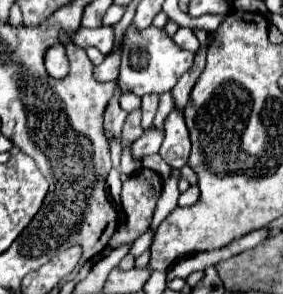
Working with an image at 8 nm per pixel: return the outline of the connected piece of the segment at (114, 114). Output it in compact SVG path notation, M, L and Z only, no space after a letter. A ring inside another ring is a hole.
M117 83L117 88L112 97L112 101L106 107L104 113L104 131L106 137L110 139L110 153L112 153L112 165L114 169L120 167L120 157L122 157L122 147L120 147L120 131L122 131L122 123L126 119L126 113L120 109L118 105L119 97L121 95L120 86Z

